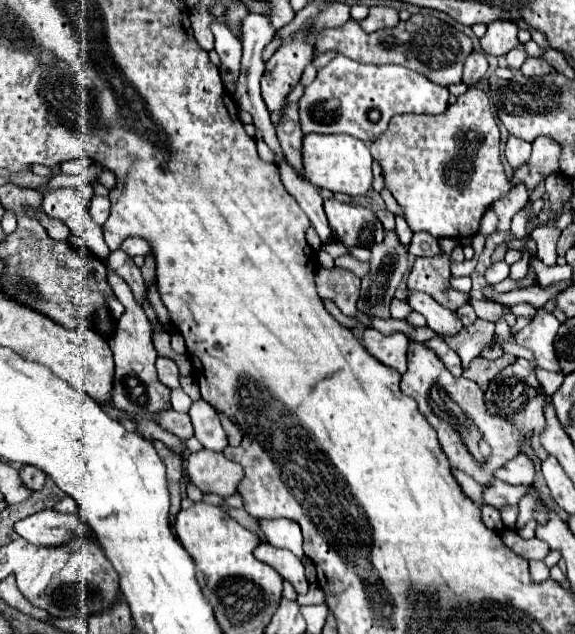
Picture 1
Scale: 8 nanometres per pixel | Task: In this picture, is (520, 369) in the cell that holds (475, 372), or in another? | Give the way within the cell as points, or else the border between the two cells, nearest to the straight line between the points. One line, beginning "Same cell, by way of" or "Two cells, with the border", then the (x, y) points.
Two cells, with the border (483, 392), (487, 391), (492, 379), (504, 367), (511, 365), (517, 358)

